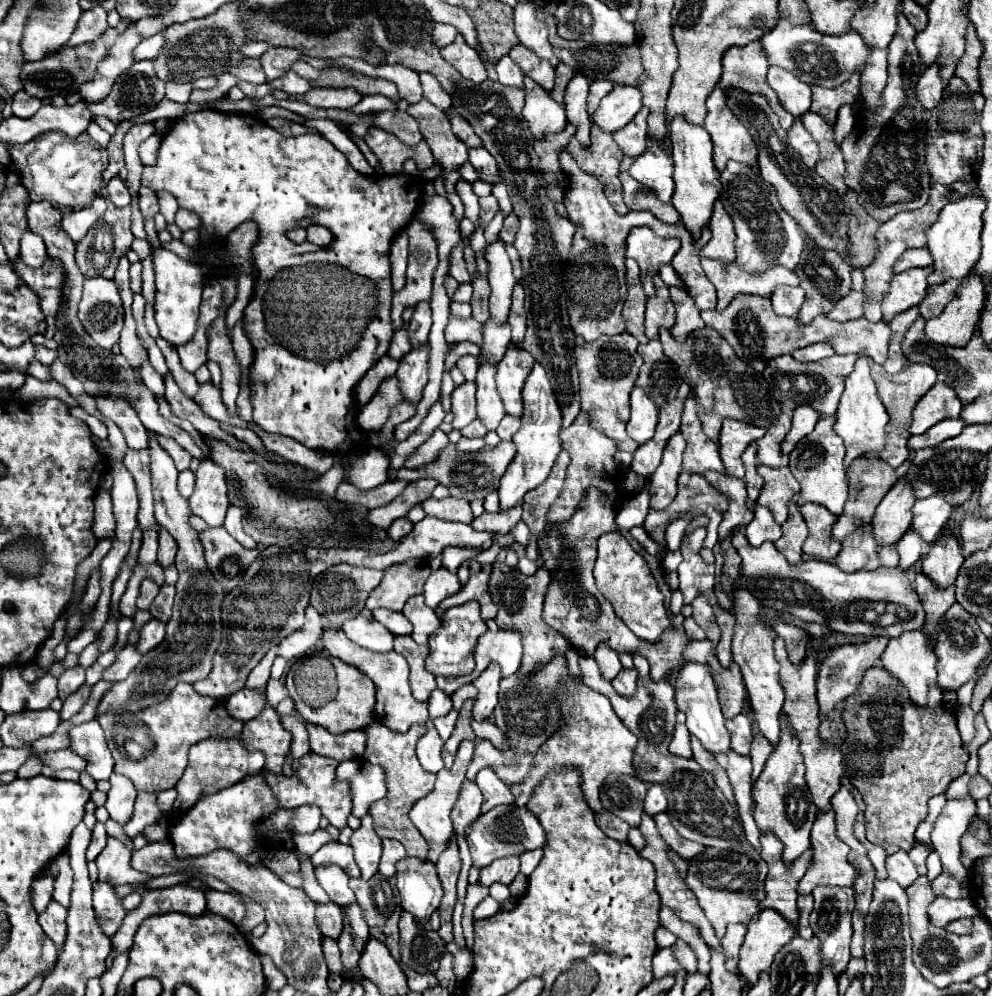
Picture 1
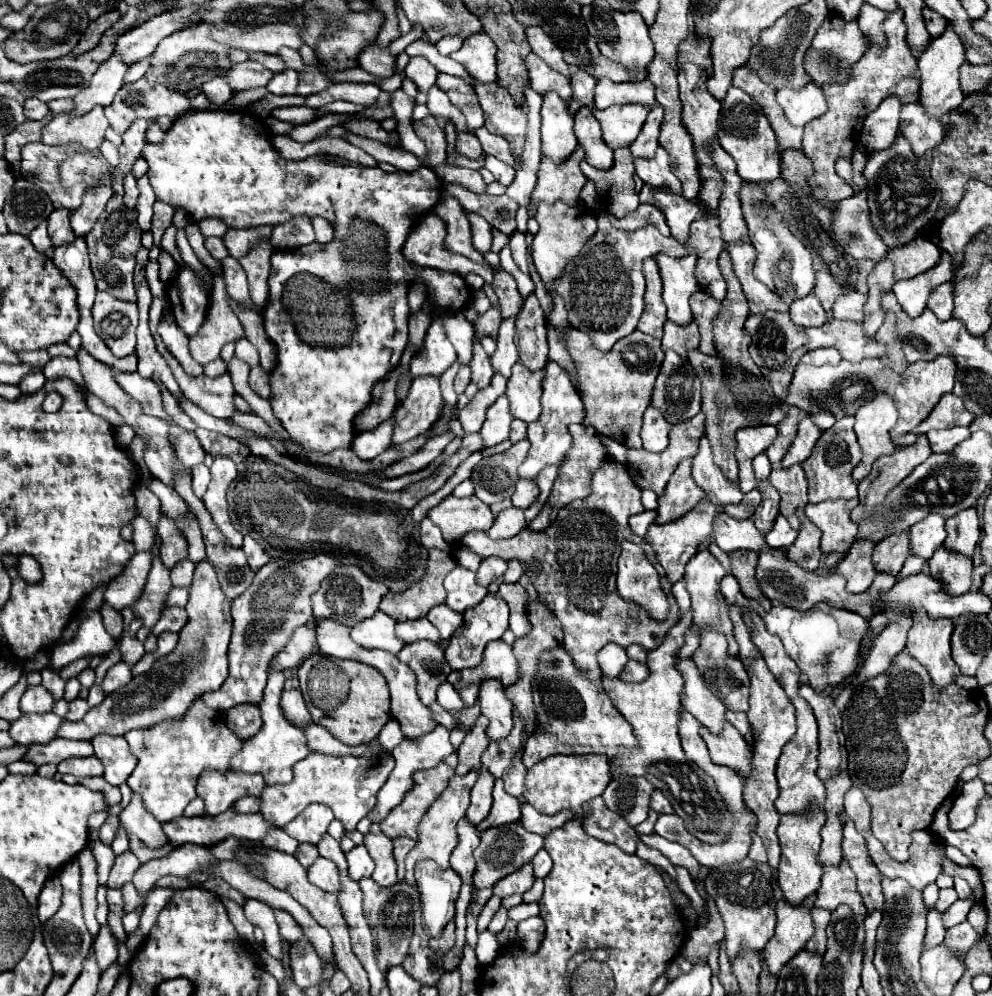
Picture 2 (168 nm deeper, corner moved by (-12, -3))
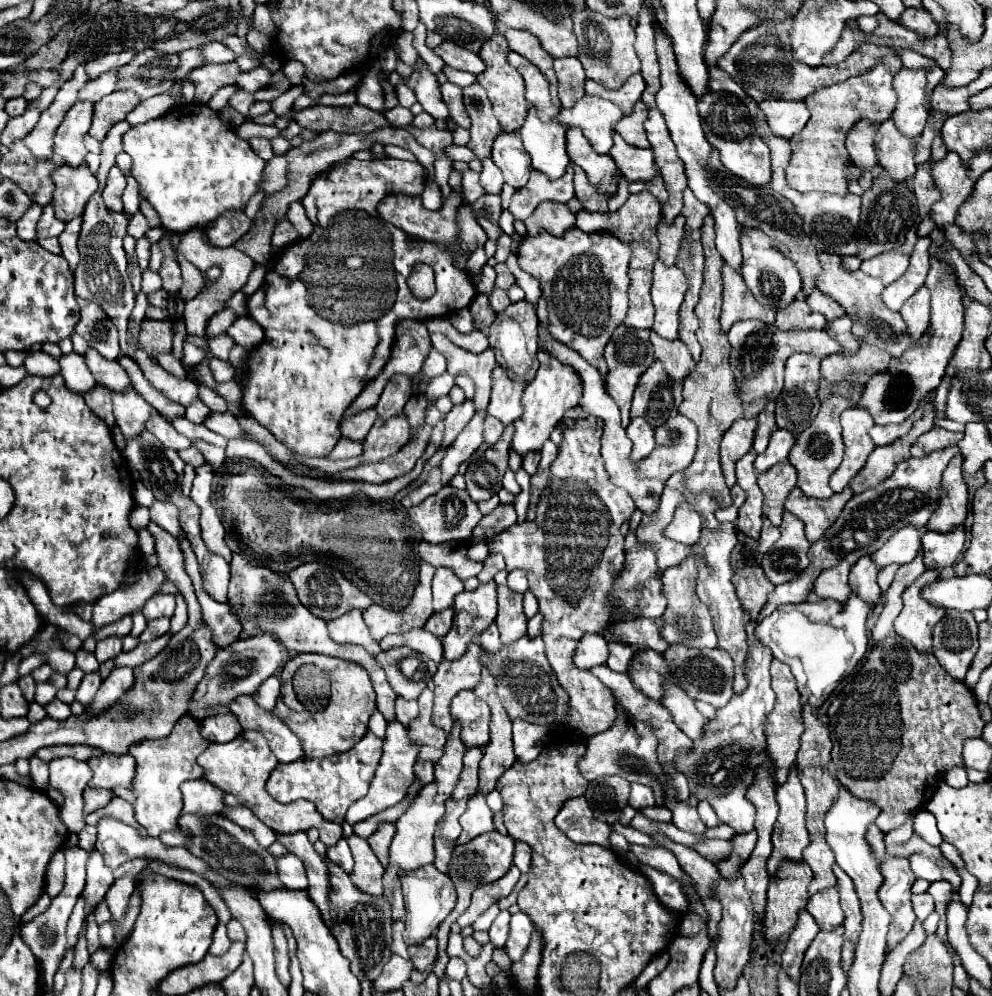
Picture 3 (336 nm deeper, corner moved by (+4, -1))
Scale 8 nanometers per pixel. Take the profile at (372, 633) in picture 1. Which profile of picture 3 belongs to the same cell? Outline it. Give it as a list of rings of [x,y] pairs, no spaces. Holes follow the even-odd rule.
[[[352,610],[352,612],[346,612],[344,616],[336,618],[336,620],[330,620],[328,630],[330,630],[330,638],[338,644],[364,646],[372,656],[382,652],[380,644],[376,640],[372,640],[368,626],[364,624],[362,610]]]

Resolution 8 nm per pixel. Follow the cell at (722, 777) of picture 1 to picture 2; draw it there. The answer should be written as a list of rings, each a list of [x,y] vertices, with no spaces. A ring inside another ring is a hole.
[[[754,834],[754,842],[752,842],[752,848],[750,848],[750,854],[748,854],[754,862],[766,862],[766,850],[762,846],[762,840]]]

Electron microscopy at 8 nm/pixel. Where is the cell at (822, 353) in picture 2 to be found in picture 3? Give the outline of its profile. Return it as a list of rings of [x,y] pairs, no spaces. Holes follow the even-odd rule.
[[[792,354],[786,362],[784,370],[784,388],[776,398],[776,424],[778,428],[788,428],[792,432],[806,430],[820,410],[820,402],[816,398],[816,384],[820,378],[820,358],[812,354]]]

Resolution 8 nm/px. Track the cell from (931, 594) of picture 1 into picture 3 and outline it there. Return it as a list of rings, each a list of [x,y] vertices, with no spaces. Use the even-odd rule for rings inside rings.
[[[956,528],[950,534],[926,532],[922,536],[924,566],[928,570],[944,570],[954,566],[964,548],[964,528]]]

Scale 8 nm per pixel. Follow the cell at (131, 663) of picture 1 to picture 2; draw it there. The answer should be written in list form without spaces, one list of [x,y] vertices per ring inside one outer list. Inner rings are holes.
[[[118,662],[118,664],[114,664],[114,666],[108,670],[108,674],[106,674],[104,682],[102,682],[102,690],[104,690],[104,694],[108,696],[108,694],[116,692],[120,686],[128,684],[128,682],[132,680],[132,672],[130,672],[130,670],[132,670],[132,668],[130,668],[126,662]]]

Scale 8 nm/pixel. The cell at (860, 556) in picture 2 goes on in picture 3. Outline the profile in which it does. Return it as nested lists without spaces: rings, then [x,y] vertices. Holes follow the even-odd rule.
[[[840,560],[838,566],[832,566],[824,572],[820,572],[820,576],[814,582],[816,596],[832,598],[838,602],[848,600],[848,596],[852,594],[852,588],[848,584],[848,572],[850,572],[850,564],[846,560]]]

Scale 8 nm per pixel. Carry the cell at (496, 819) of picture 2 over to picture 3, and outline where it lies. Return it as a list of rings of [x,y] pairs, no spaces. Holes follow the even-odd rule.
[[[478,792],[468,800],[468,808],[460,816],[460,826],[462,826],[462,834],[458,842],[468,842],[484,832],[494,830],[494,812],[488,808],[484,792]]]

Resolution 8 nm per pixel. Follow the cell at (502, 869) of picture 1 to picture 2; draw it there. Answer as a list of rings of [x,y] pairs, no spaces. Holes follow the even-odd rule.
[[[524,864],[520,870],[508,874],[500,882],[496,882],[496,886],[492,888],[492,892],[498,898],[506,898],[506,896],[512,896],[512,894],[524,894],[526,890],[532,888],[532,884],[534,884],[532,864]]]

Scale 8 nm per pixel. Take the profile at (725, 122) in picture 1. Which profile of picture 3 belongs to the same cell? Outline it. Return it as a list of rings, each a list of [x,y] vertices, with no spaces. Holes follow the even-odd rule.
[[[708,92],[702,100],[698,100],[698,110],[702,118],[704,136],[710,142],[710,146],[714,146],[720,152],[722,164],[752,186],[768,184],[770,182],[770,150],[764,144],[764,140],[758,136],[744,102],[730,92]]]

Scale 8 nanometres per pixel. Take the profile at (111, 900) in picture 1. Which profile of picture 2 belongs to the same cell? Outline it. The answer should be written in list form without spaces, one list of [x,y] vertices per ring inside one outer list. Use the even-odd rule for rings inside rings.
[[[102,926],[102,928],[100,928],[100,934],[98,934],[96,940],[94,940],[96,962],[98,962],[98,966],[100,966],[100,972],[104,972],[112,962],[116,962],[116,956],[118,956],[116,946],[118,946],[118,942],[116,942],[116,938],[112,936],[110,928],[108,928],[108,926]]]

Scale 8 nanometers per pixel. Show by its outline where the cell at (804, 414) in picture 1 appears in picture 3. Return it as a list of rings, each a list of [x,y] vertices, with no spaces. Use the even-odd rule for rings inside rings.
[[[778,428],[778,430],[772,434],[766,452],[756,456],[754,468],[756,468],[758,472],[766,472],[766,470],[772,468],[776,462],[788,460],[788,454],[790,454],[790,450],[792,450],[794,444],[796,444],[796,434],[794,434],[794,432],[788,432],[786,428]]]

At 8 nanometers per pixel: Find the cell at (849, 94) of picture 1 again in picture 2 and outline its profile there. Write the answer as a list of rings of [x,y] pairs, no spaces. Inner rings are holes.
[[[868,3],[862,5],[860,16],[858,16],[858,26],[868,36],[870,48],[864,54],[864,58],[856,62],[856,66],[852,68],[852,74],[848,74],[848,80],[844,84],[824,84],[828,110],[820,118],[804,126],[802,152],[808,156],[814,168],[814,174],[808,178],[808,186],[812,188],[812,194],[818,200],[836,202],[836,200],[850,198],[854,194],[854,190],[844,190],[846,182],[836,174],[834,164],[838,158],[850,158],[850,146],[852,146],[850,142],[858,142],[858,134],[862,130],[864,118],[872,110],[876,110],[876,106],[884,98],[894,94],[902,100],[902,104],[918,102],[920,78],[914,78],[918,76],[918,64],[914,56],[910,54],[910,48],[904,40],[906,26],[904,26],[903,18],[904,12],[901,8],[888,12]]]

